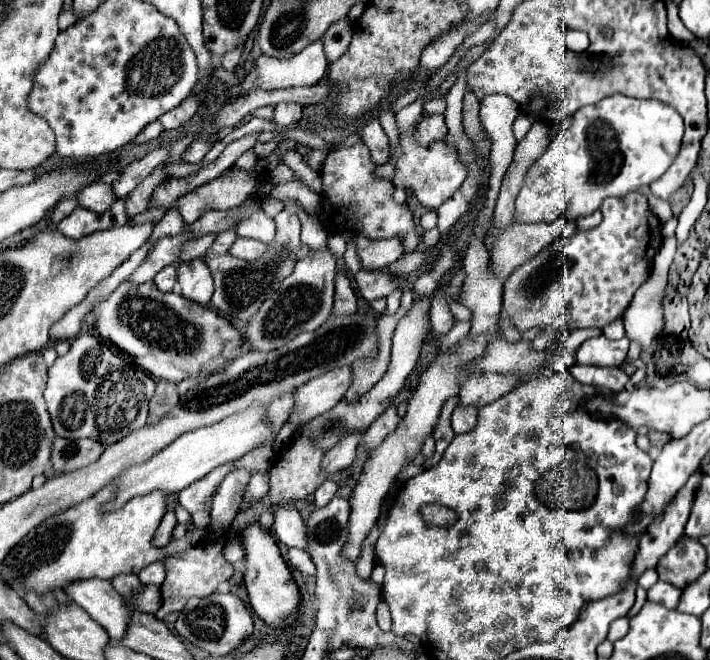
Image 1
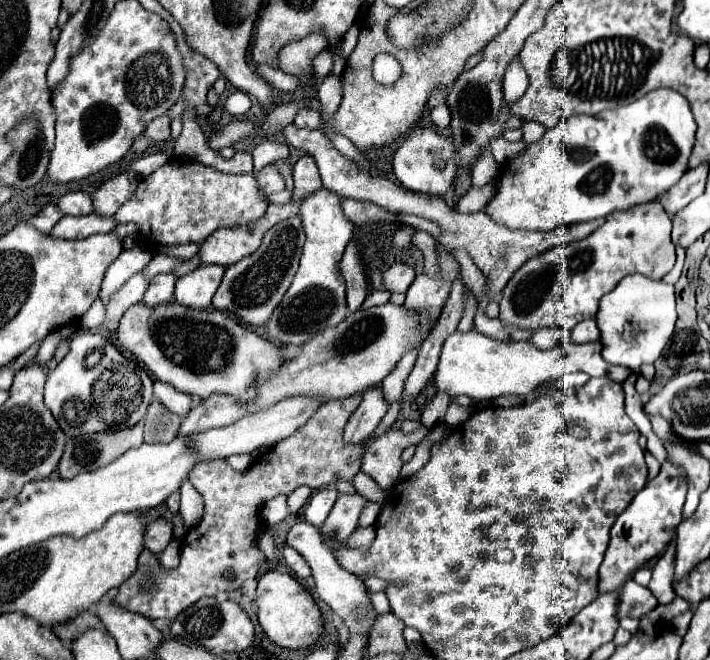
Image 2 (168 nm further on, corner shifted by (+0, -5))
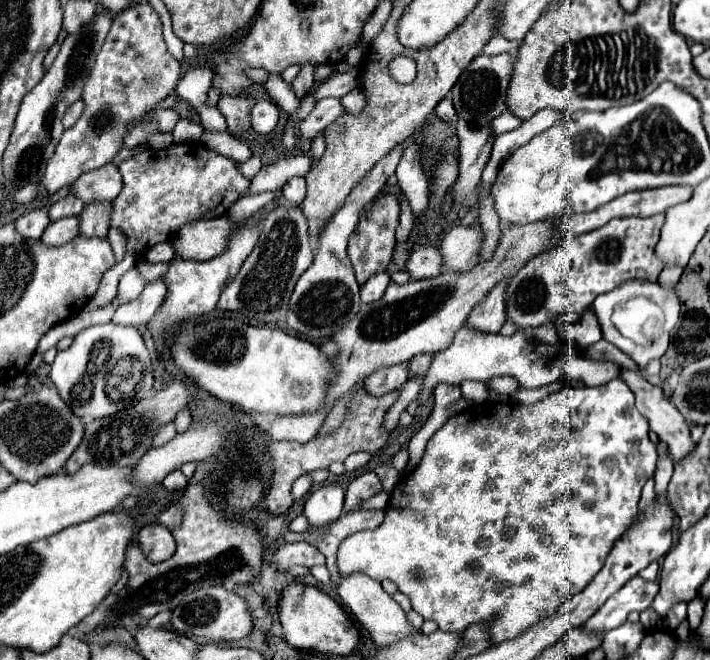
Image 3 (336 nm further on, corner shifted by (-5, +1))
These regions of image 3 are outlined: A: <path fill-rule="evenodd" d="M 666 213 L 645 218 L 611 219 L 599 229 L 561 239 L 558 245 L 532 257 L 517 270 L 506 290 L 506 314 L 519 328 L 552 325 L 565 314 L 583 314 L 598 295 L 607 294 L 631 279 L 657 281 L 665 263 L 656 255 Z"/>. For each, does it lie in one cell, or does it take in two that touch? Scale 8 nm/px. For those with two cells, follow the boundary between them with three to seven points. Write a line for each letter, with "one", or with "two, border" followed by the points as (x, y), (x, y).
A: one

